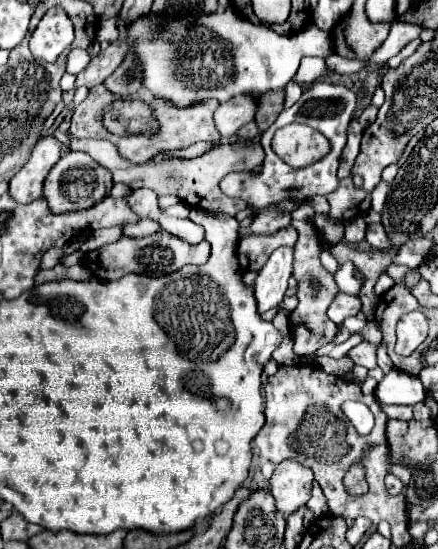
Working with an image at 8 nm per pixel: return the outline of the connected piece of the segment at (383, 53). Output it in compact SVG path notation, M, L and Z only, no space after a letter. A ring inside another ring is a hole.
M392 21L392 29L390 35L386 37L384 45L372 55L370 63L386 63L392 55L396 55L406 43L410 43L412 39L416 39L420 35L422 27L410 25L406 21Z

